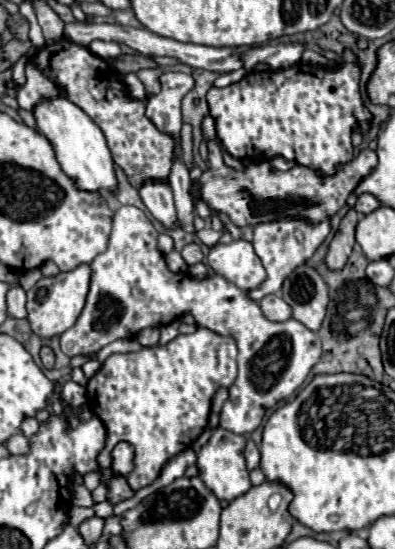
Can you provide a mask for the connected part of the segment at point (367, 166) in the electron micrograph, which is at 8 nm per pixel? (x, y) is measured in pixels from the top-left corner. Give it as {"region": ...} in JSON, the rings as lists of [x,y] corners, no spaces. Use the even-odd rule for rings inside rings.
{"region":[[[205,115],[201,129],[209,147],[209,165],[211,165],[209,171],[205,171],[201,177],[201,195],[215,213],[227,213],[231,221],[239,227],[257,225],[263,221],[273,221],[283,217],[313,219],[313,223],[317,223],[317,219],[333,217],[347,203],[347,197],[353,193],[353,189],[377,167],[377,155],[371,149],[363,149],[359,157],[355,157],[351,163],[341,167],[337,175],[331,175],[331,177],[325,177],[317,171],[309,171],[307,167],[301,167],[301,165],[295,165],[289,171],[273,171],[273,167],[265,161],[259,165],[259,189],[255,185],[251,189],[245,189],[247,187],[245,179],[239,181],[237,185],[237,177],[235,177],[245,173],[231,173],[233,169],[227,169],[223,163],[221,147],[215,141],[217,139],[215,119],[211,115]]]}

